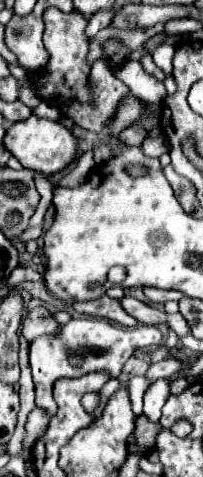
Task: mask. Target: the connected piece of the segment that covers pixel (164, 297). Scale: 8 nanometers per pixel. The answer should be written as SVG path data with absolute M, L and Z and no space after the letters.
M146 287L146 289L144 289L144 295L146 295L152 303L166 303L166 301L170 301L170 299L180 301L180 299L184 297L180 291L160 291L160 289L156 289L156 287Z

